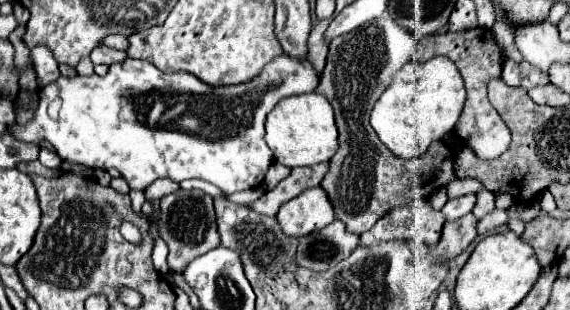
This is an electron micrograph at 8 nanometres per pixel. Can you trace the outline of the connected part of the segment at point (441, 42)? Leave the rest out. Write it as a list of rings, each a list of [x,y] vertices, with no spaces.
[[[477,26],[471,30],[463,30],[463,32],[443,32],[443,34],[433,34],[429,38],[423,38],[417,46],[417,60],[425,62],[433,56],[451,58],[455,62],[455,66],[459,68],[463,82],[465,82],[467,100],[465,100],[463,112],[459,116],[459,122],[453,130],[455,136],[461,140],[463,146],[469,146],[481,160],[499,158],[509,148],[511,134],[509,134],[509,128],[505,126],[505,122],[499,118],[497,110],[487,100],[487,84],[493,78],[501,78],[501,70],[503,70],[503,62],[505,62],[505,56],[495,42],[493,30],[491,28],[485,30],[485,28]]]

